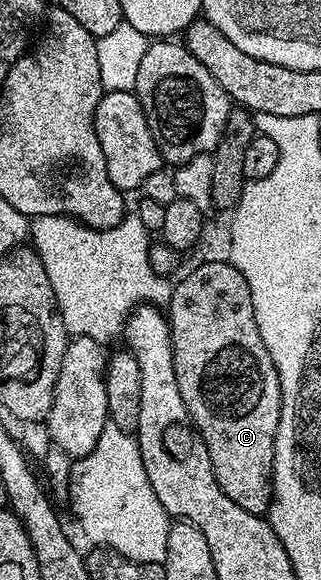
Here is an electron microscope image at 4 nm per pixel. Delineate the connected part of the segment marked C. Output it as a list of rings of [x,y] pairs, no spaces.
[[[230,260],[207,261],[174,282],[171,300],[165,309],[167,322],[171,325],[173,347],[173,371],[177,375],[177,387],[181,387],[181,399],[185,399],[187,415],[191,424],[201,435],[213,463],[213,475],[237,503],[250,513],[266,514],[271,508],[271,473],[275,454],[277,423],[281,419],[281,383],[269,359],[269,351],[257,331],[257,319],[253,311],[253,295],[245,275],[233,267]]]

